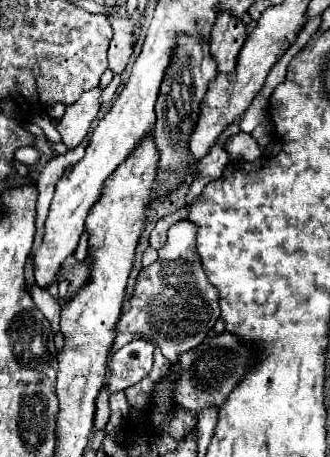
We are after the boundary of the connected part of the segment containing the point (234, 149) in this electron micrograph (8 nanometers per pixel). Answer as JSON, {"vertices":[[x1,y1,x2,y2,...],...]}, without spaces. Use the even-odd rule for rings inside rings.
{"vertices":[[238,133,228,139,226,149,230,153,230,159,234,163,238,161,256,161,262,157,260,145,256,145,256,139,252,139,248,133]]}

